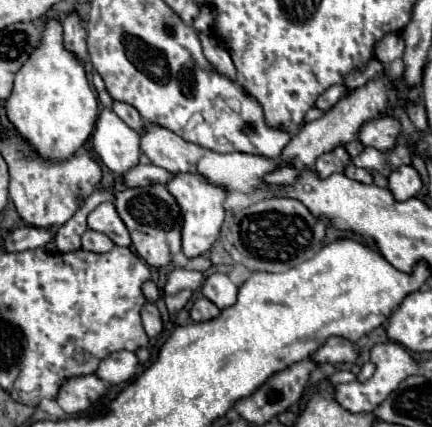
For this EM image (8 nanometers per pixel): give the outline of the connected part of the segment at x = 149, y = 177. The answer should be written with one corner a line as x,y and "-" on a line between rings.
137,164
133,170
123,174
123,182
133,188
133,186
155,186
155,184
167,184
173,178
171,172
165,168
159,168
155,164

